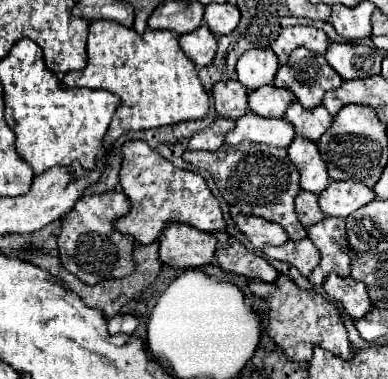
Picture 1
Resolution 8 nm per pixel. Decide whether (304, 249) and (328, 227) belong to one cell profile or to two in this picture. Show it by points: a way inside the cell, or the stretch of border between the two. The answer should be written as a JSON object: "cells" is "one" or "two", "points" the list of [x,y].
{"cells":"two","points":[[307,237],[313,241],[313,244],[315,244],[320,254],[319,264],[315,266],[315,269],[311,272],[311,274],[309,274],[308,277]]}

